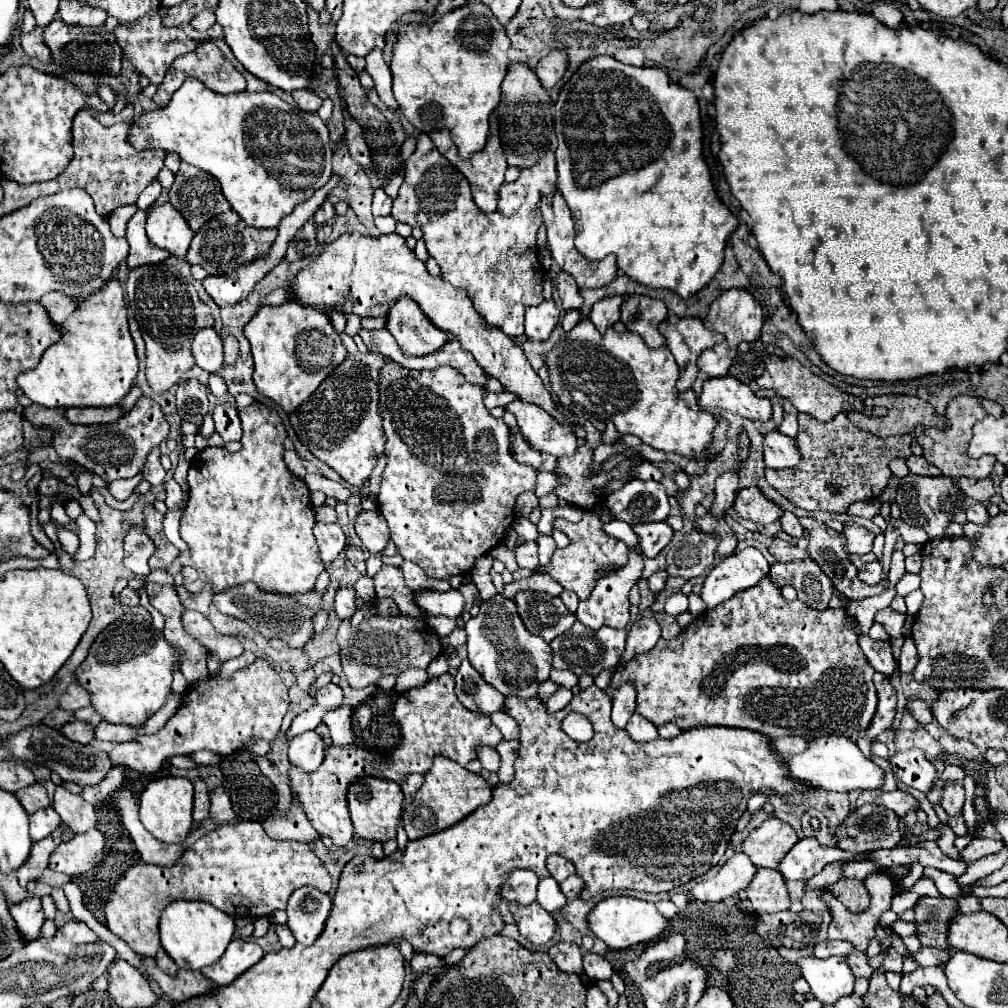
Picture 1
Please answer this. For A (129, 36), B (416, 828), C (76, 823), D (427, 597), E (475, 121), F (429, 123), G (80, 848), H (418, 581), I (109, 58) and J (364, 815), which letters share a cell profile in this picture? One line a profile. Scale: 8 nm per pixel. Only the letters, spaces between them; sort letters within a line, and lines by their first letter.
A
B
C
D
E F
G
H
I
J

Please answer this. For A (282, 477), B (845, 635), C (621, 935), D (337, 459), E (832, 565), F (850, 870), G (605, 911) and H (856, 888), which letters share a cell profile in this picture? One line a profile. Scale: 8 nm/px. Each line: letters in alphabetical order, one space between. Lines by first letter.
A
B
C G
D
E
F
H

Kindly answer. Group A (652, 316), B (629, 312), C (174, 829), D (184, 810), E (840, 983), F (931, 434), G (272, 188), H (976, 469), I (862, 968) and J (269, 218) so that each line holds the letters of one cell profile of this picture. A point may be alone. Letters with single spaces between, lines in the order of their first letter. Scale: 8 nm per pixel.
A B
C D
E
F H
G J
I

